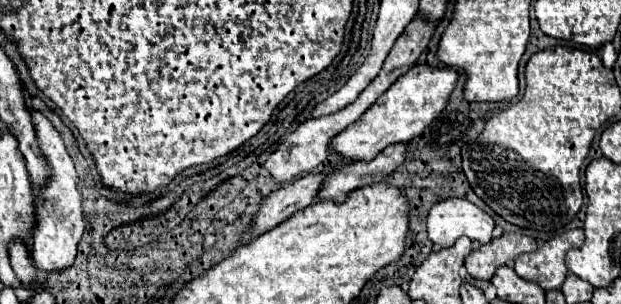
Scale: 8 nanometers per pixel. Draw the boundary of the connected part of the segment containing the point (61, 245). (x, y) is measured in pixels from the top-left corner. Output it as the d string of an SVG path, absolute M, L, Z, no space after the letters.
M35 110L31 112L31 118L33 118L35 130L37 130L41 152L45 152L45 158L51 166L49 184L37 196L37 230L33 232L31 252L33 252L37 270L47 272L47 274L63 272L69 266L73 266L73 260L77 254L77 244L85 230L85 222L83 222L83 214L81 214L81 194L77 190L77 170L73 166L71 156L65 150L61 136L49 124L49 120L41 112L35 112Z

